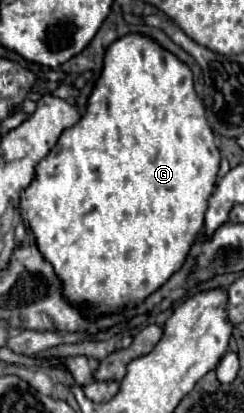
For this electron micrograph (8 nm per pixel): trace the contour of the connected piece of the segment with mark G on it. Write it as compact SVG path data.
M127 35L117 39L111 49L105 55L105 67L101 73L101 79L97 81L93 95L89 97L87 111L83 113L81 121L73 125L71 129L63 131L57 145L51 149L51 153L35 167L35 179L31 185L21 193L19 211L23 217L23 223L29 225L29 231L33 233L33 241L41 255L53 265L55 275L61 281L63 299L71 301L87 319L99 319L107 315L117 315L127 309L133 309L141 305L151 293L155 293L161 285L165 285L173 273L177 273L185 259L189 257L189 251L197 237L203 231L203 215L207 211L207 201L215 189L215 179L219 173L219 149L213 143L213 131L205 119L205 109L193 89L193 73L185 63L181 63L175 55L161 49L155 41L143 37L143 35Z

